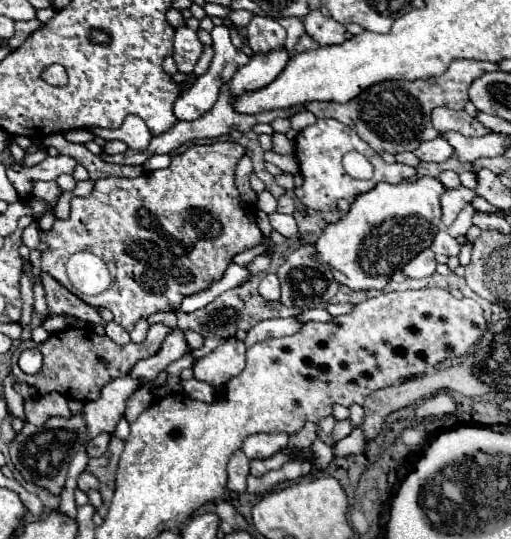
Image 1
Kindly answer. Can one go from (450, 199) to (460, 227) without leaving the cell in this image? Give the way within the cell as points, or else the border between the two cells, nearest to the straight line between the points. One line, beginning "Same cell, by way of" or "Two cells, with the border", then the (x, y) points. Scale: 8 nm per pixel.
Two cells, with the border (451, 228), (453, 223), (457, 220), (457, 217), (460, 215), (460, 212), (467, 205), (471, 205)

